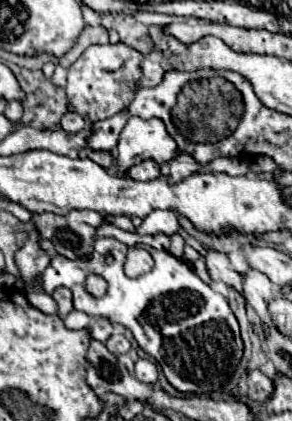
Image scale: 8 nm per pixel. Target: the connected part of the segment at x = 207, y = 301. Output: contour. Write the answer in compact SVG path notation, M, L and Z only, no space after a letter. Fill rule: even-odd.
M97 238L91 254L79 260L53 256L51 264L41 274L43 290L53 294L55 288L67 286L73 292L75 310L83 310L89 316L99 316L131 330L139 348L159 362L167 380L179 392L221 392L243 354L243 342L235 314L231 312L227 300L213 292L209 284L205 284L189 268L189 264L181 262L167 250L155 250L145 244L139 244L139 248L145 248L155 260L153 270L139 278L127 278L123 272L123 262L127 256L125 244L115 238ZM107 252L113 252L115 256L111 264L105 262ZM89 274L99 274L107 280L107 294L103 298L93 298L85 290L83 280Z

